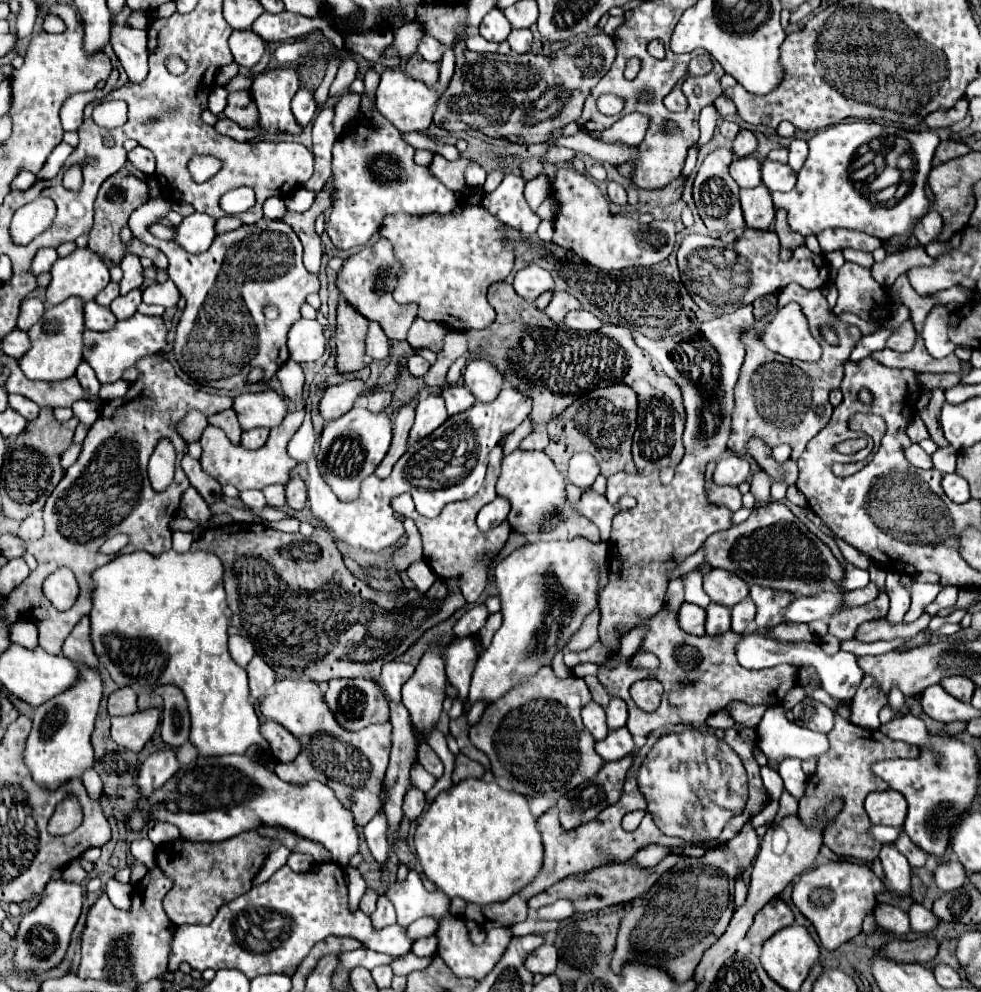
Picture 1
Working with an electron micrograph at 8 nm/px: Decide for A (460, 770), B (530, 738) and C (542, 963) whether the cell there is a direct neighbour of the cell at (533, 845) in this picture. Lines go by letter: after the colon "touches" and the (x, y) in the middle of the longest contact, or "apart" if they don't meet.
A: touches (469, 777)
B: touches (518, 792)
C: apart

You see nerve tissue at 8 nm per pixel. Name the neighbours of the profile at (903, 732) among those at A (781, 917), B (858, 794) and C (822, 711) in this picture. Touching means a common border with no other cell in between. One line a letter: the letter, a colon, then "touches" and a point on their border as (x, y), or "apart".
A: apart
B: touches (899, 739)
C: apart

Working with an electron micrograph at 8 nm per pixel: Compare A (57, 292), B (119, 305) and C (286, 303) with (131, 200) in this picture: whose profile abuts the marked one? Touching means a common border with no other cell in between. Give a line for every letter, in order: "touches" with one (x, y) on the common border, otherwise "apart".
A: touches (99, 254)
B: apart
C: touches (155, 247)

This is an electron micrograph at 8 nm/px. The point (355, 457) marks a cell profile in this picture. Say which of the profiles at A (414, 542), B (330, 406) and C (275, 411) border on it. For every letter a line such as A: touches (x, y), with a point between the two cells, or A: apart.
A: apart
B: touches (342, 414)
C: apart

